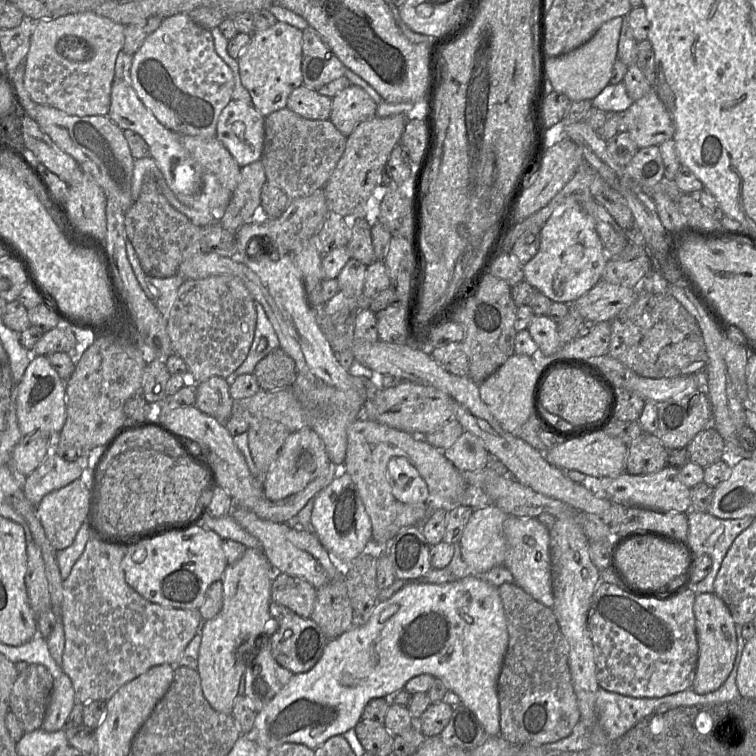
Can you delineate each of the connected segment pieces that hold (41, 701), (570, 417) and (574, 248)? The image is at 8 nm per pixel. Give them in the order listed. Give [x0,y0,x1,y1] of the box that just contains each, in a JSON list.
[[9,662,54,733],[540,367,609,425],[523,204,610,304]]

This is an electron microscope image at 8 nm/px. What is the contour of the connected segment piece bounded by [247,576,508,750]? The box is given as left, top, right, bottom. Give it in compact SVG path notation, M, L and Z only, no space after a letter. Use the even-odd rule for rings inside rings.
M468 576L463 579L442 584L418 583L406 585L388 600L377 603L364 624L352 626L339 637L330 639L325 645L321 657L309 671L294 674L289 682L262 709L257 711L253 728L247 736L256 744L267 750L284 743L299 743L315 750L330 737L343 735L346 731L354 729L361 721L363 709L370 700L375 698L390 698L396 692L403 690L405 684L411 678L421 674L429 674L435 677L435 679L441 679L448 690L458 695L461 704L476 716L488 737L499 736L501 730L497 683L507 646L507 621L497 587L475 576ZM345 674L351 675L355 683L345 686L343 684L343 676Z

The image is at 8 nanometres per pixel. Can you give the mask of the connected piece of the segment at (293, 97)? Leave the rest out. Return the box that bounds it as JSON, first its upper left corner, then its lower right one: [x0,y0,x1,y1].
[287,85,331,120]

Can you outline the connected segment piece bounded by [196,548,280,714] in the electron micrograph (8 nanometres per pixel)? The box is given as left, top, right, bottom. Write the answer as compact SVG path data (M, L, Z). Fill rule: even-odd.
M246 548L243 556L227 565L222 575L222 608L215 617L203 621L196 668L205 699L218 712L231 714L245 670L245 659L258 650L262 637L275 630L269 606L276 573L280 572L274 570L261 549Z

